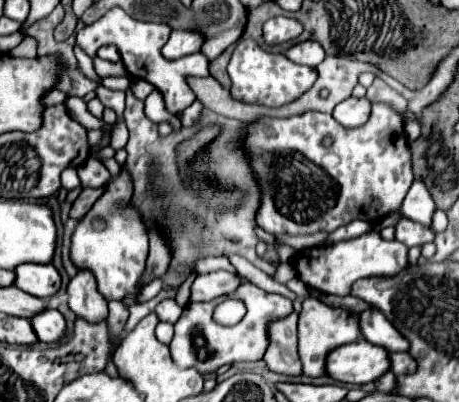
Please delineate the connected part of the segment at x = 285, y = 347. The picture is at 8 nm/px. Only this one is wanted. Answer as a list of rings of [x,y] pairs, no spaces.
[[[297,313],[269,323],[269,347],[263,361],[271,371],[301,375],[301,361],[297,355]]]

